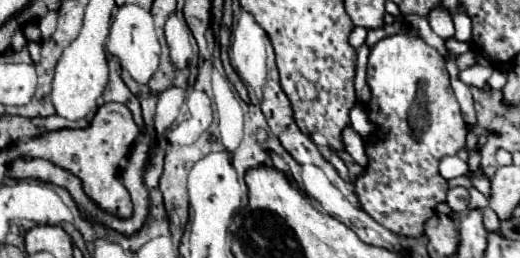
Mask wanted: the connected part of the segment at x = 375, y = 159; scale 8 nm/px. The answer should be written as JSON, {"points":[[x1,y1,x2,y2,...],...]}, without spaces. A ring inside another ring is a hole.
{"points":[[407,25,405,33,381,39,371,47,367,63,367,83,371,87,367,113,377,125,377,141,367,145,369,165,365,173,355,181,355,193,365,213,369,213,389,231,407,237,421,237,423,225,431,215,435,215,435,205,445,201,449,189,447,181,437,171,439,159,445,155,455,155,461,147,465,147,467,135,459,103,449,83,449,73,445,69,445,57,441,57,437,49,429,47,417,35,417,31]]}

